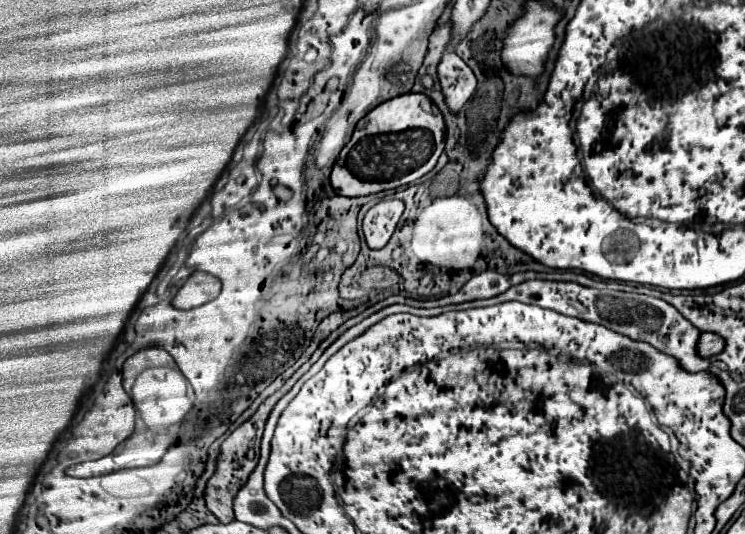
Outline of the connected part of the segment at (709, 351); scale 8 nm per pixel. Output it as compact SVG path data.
M703 332L701 334L701 342L699 342L699 354L701 356L713 356L713 354L719 354L721 350L725 348L725 342L723 338L719 338L717 334L711 334L711 332Z

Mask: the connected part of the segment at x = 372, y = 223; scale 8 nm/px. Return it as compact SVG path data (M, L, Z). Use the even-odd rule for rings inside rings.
M383 198L373 208L369 208L363 220L363 232L371 248L383 248L389 242L397 222L403 216L403 210L405 204L399 198Z

